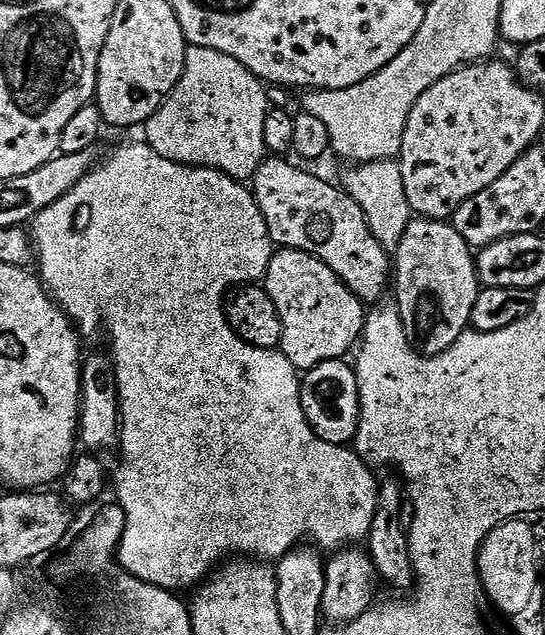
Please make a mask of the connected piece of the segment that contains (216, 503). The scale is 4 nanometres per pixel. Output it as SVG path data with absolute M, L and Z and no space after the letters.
M138 141L130 147L119 148L106 163L98 162L73 189L59 197L55 205L47 205L47 209L43 209L43 213L33 219L31 238L36 266L41 266L39 278L53 302L82 332L95 330L102 319L113 338L113 376L117 378L117 402L121 408L121 468L117 471L116 502L125 514L125 528L115 559L118 564L121 562L125 570L122 572L126 576L177 593L182 590L180 587L196 588L214 570L215 565L234 553L245 557L260 557L265 561L278 561L302 540L312 541L321 549L326 547L329 553L368 540L371 521L377 512L379 483L376 478L373 480L368 465L361 460L364 458L356 450L348 446L331 445L331 441L323 441L313 432L303 413L302 376L297 367L291 365L291 361L287 361L280 350L252 347L244 343L234 333L229 318L225 316L227 292L264 280L275 250L267 221L257 204L257 196L244 182L210 167L192 167L167 161L167 157L159 157L159 153L155 153L155 149L151 149L148 143Z

